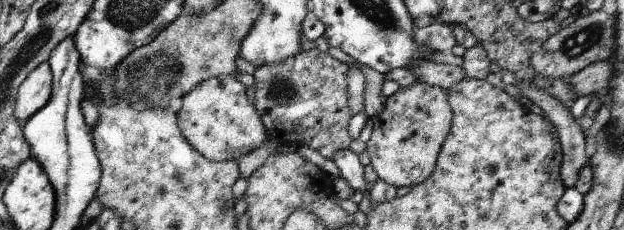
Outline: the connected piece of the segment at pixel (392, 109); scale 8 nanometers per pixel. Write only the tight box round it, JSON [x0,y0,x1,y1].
[365,82,453,187]

